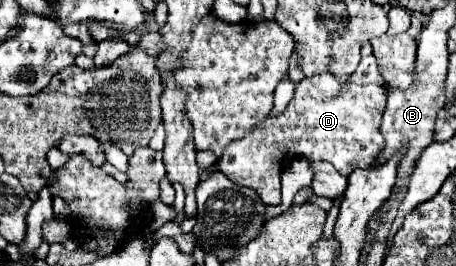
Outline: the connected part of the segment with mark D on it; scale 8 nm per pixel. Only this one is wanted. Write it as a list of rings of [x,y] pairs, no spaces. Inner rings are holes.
[[[322,72],[298,82],[296,94],[286,106],[284,112],[272,116],[268,114],[262,122],[258,122],[246,136],[232,140],[222,158],[216,162],[216,168],[234,184],[242,184],[246,188],[254,188],[266,204],[280,204],[280,176],[292,164],[294,158],[308,158],[310,162],[326,160],[350,176],[356,168],[374,166],[380,152],[384,150],[384,136],[380,132],[380,120],[386,106],[386,88],[382,86],[356,86],[356,84],[340,84],[330,72]]]

